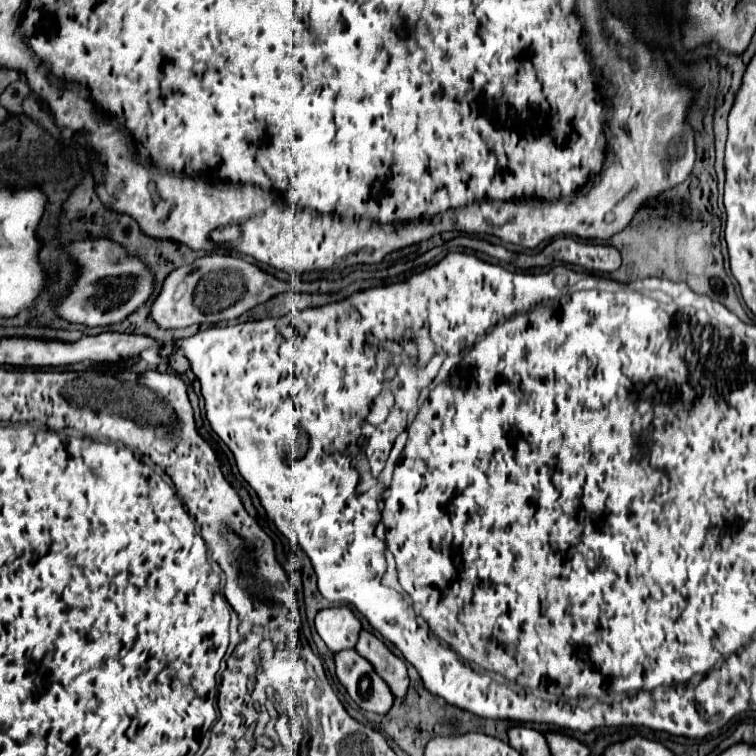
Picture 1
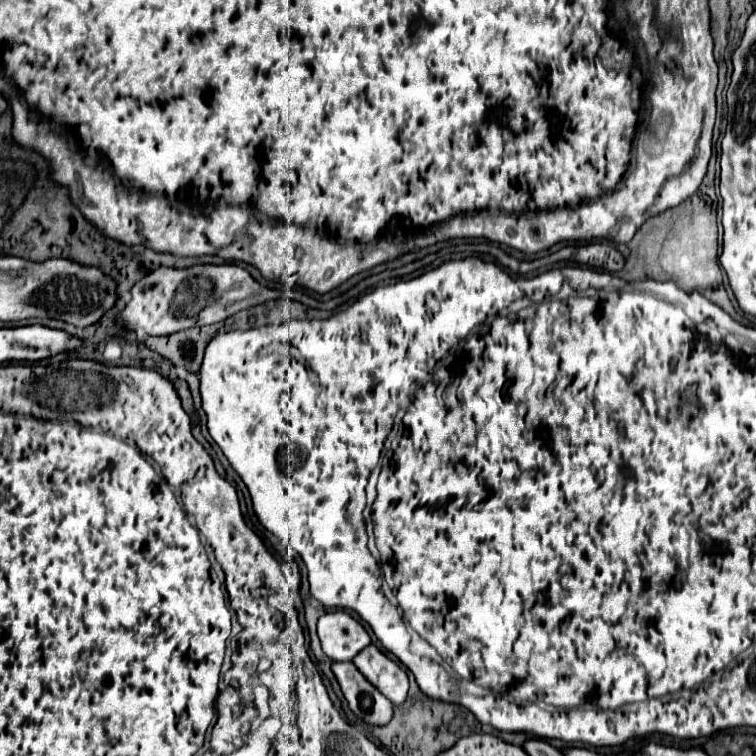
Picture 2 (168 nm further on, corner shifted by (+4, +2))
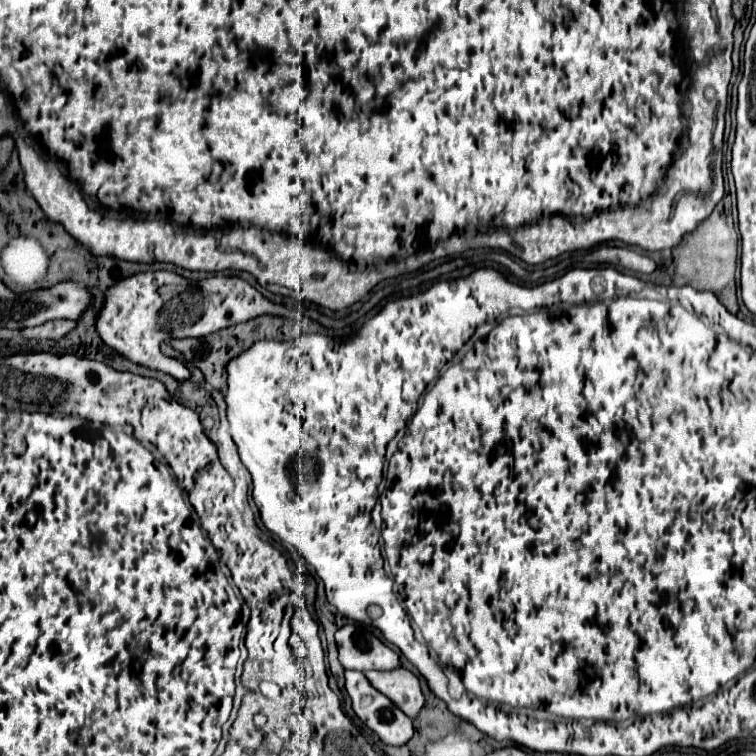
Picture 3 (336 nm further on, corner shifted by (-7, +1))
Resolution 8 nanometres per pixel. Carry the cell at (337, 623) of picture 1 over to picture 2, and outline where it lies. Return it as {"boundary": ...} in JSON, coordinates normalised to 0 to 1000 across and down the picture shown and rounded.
{"boundary":[[[434,808],[421,819],[426,861],[439,874],[466,874],[489,851],[484,832],[458,808]]]}

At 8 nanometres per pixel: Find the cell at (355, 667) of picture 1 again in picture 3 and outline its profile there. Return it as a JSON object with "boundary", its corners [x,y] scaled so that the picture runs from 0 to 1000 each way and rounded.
{"boundary":[[[459,886],[456,889],[456,910],[459,910],[459,918],[464,921],[464,937],[467,937],[467,942],[478,950],[478,955],[485,960],[485,963],[491,963],[501,976],[504,976],[504,981],[507,984],[512,984],[512,987],[533,987],[533,984],[538,984],[541,979],[544,979],[544,974],[546,974],[546,952],[544,950],[538,950],[512,921],[507,921],[507,918],[501,918],[488,902],[485,902],[485,897],[483,897],[483,892],[475,892],[475,889],[464,889],[464,886]]]}

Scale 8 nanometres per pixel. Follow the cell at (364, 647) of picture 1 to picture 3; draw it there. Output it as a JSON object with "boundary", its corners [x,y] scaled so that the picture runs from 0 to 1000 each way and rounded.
{"boundary":[[[528,884],[520,889],[491,886],[483,894],[491,902],[491,907],[509,918],[515,926],[520,926],[528,939],[533,939],[541,950],[552,950],[562,931],[562,923],[549,892],[544,892],[536,884]]]}

